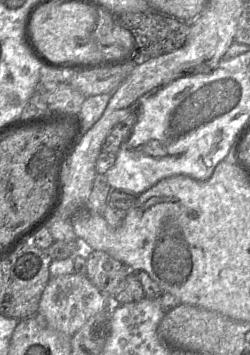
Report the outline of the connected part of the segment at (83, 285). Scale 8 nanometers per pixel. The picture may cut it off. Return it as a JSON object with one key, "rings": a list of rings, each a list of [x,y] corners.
{"rings":[[[71,273],[51,278],[45,287],[38,308],[40,315],[51,328],[73,336],[92,316],[107,308],[110,305],[110,296],[102,293],[87,277]]]}

